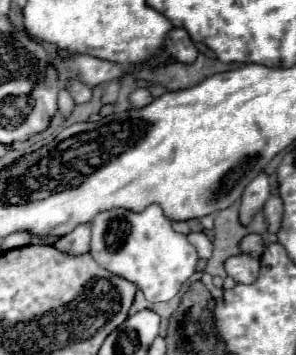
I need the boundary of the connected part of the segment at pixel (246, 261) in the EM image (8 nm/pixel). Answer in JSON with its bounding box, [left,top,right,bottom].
[226,255,260,283]

